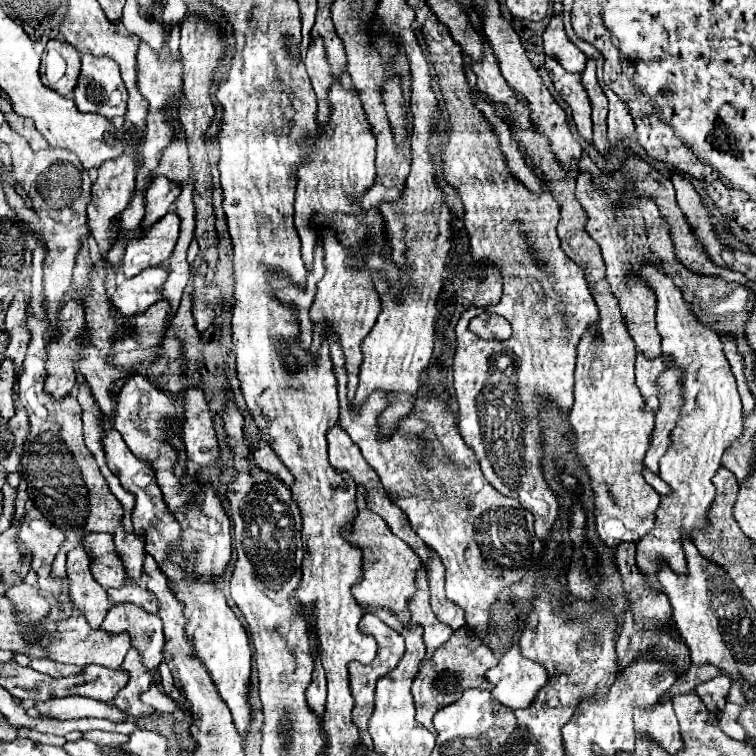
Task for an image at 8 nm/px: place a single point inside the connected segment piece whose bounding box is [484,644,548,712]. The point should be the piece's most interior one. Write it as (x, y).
(517, 680)

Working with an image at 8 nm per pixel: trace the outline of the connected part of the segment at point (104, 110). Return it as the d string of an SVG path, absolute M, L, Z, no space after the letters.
M82 56L82 70L74 88L74 102L80 112L96 112L108 120L124 116L126 88L114 60Z

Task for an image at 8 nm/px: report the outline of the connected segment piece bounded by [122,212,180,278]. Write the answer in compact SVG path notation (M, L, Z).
M168 212L164 220L158 220L152 228L144 230L142 236L128 240L124 260L122 260L122 274L126 278L138 276L146 268L160 266L172 254L176 246L180 222L176 220L174 212Z

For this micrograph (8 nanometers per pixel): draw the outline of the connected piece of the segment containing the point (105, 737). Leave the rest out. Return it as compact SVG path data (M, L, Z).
M90 730L90 732L84 732L82 734L86 740L92 740L94 744L98 746L106 746L106 744L114 744L114 746L120 746L124 742L128 742L128 736L124 734L118 734L118 732L102 732L102 730Z

